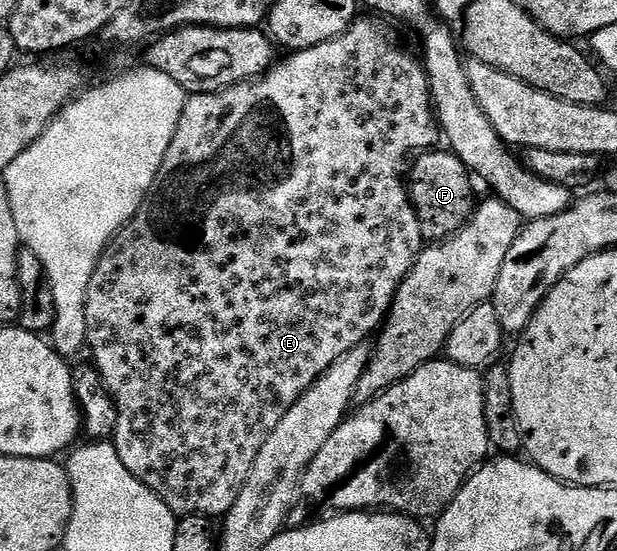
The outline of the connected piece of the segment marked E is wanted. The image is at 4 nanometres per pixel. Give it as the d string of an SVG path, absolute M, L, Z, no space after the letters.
M357 18L352 21L351 26L345 32L338 34L338 38L330 38L330 42L303 48L301 52L292 52L285 55L288 56L285 60L284 57L277 59L276 63L263 76L255 80L250 80L245 84L233 84L230 88L223 88L221 92L201 92L189 95L185 99L180 121L174 130L174 138L162 158L162 166L158 166L158 174L154 178L154 182L144 192L144 201L138 206L138 210L133 214L131 220L113 236L104 253L100 255L94 274L90 278L90 286L86 294L86 318L84 319L86 334L84 339L87 351L92 351L91 363L100 373L100 377L104 379L104 389L110 393L112 401L116 404L116 425L112 431L110 442L118 450L118 458L122 458L122 466L126 466L126 470L130 470L130 474L134 474L134 478L138 478L138 482L142 482L150 490L154 490L154 494L158 494L158 498L162 498L162 502L166 502L166 506L170 506L170 510L181 517L197 515L223 518L227 516L228 511L232 508L232 503L236 501L236 493L239 492L244 479L248 477L248 471L262 446L262 442L272 433L274 426L284 417L286 410L298 400L301 393L305 392L329 365L337 361L342 354L357 349L368 335L371 337L377 331L378 326L383 325L388 309L392 307L392 300L396 297L396 291L400 289L404 275L411 270L412 263L416 260L416 253L422 247L420 227L416 221L416 212L413 211L408 198L407 189L402 186L388 188L388 180L395 178L396 171L399 170L400 163L404 159L407 161L413 154L431 149L435 145L432 143L435 142L436 136L438 140L438 128L434 123L432 94L428 90L428 76L424 72L423 63L417 57L415 60L410 53L403 52L396 45L396 40L388 33L388 28L384 25L387 23L383 19L372 19L376 20Z

